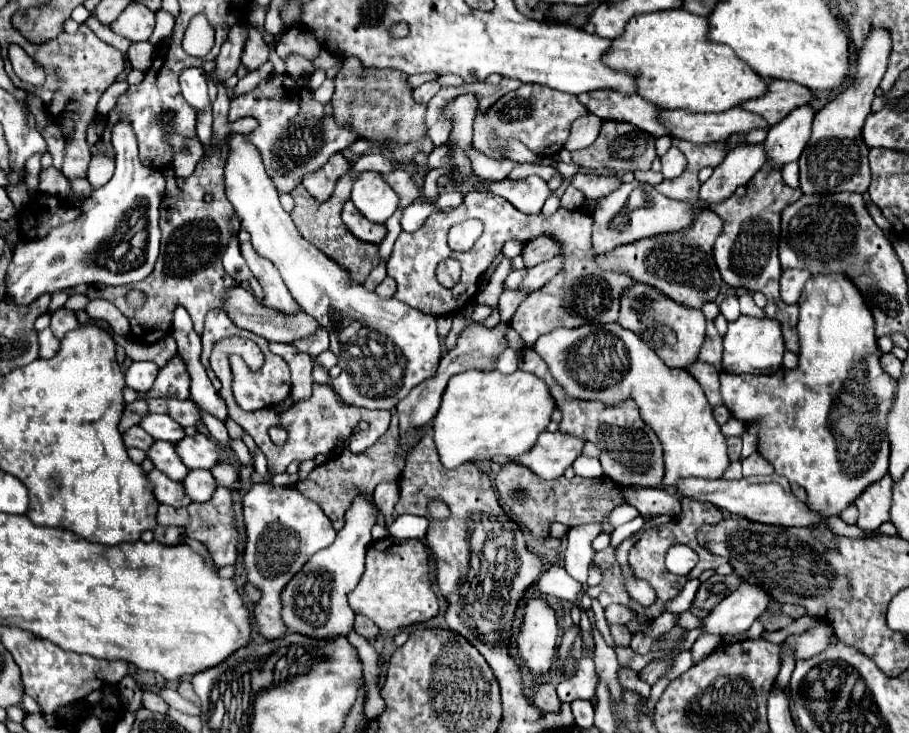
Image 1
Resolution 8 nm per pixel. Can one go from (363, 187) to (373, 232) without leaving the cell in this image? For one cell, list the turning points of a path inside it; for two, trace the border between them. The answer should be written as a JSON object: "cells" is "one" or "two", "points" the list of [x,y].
{"cells":"two","points":[[351,200],[355,207],[369,221],[385,224]]}

